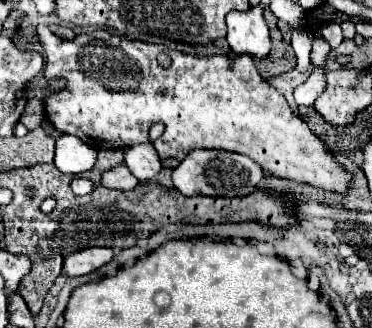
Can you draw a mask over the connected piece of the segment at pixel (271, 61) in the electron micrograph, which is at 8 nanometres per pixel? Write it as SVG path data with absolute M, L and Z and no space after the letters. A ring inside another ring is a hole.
M271 26L271 54L255 60L255 66L263 78L273 78L295 68L295 52L291 44L283 42L277 26Z

